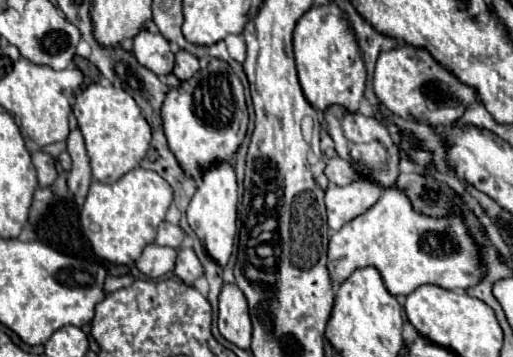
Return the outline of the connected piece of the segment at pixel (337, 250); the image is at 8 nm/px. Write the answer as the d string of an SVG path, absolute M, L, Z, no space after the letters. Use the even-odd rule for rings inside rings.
M383 189L379 201L367 209L367 213L355 217L355 221L349 221L339 231L335 231L329 239L329 251L327 251L327 271L335 285L341 285L345 279L351 277L353 271L363 267L375 267L385 287L391 295L409 295L413 289L429 283L439 285L443 289L467 289L479 281L479 263L477 263L477 247L467 237L467 227L459 217L445 217L445 219L431 219L425 215L419 215L411 209L411 203L407 197L397 189Z

